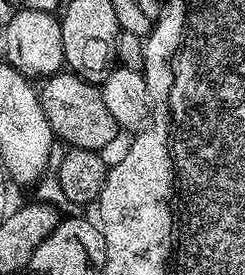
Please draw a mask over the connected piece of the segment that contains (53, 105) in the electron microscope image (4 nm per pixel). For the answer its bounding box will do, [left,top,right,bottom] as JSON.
[39,70,119,152]

